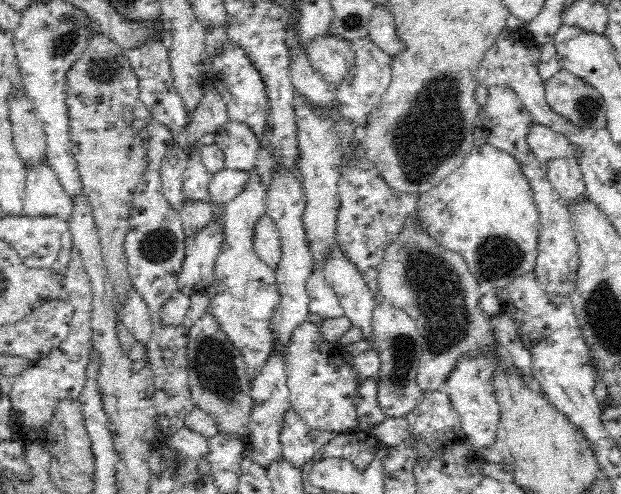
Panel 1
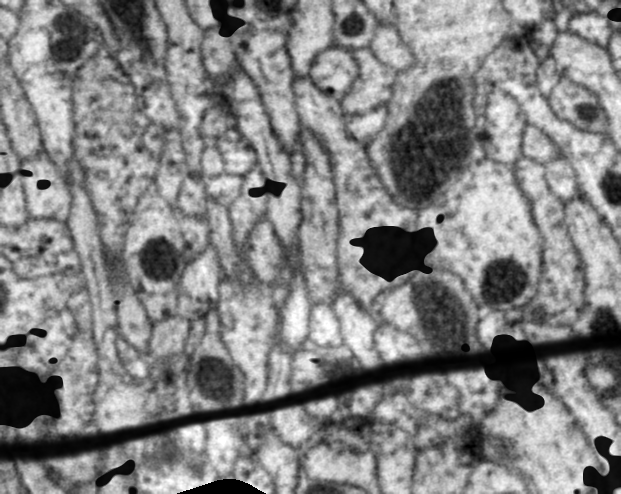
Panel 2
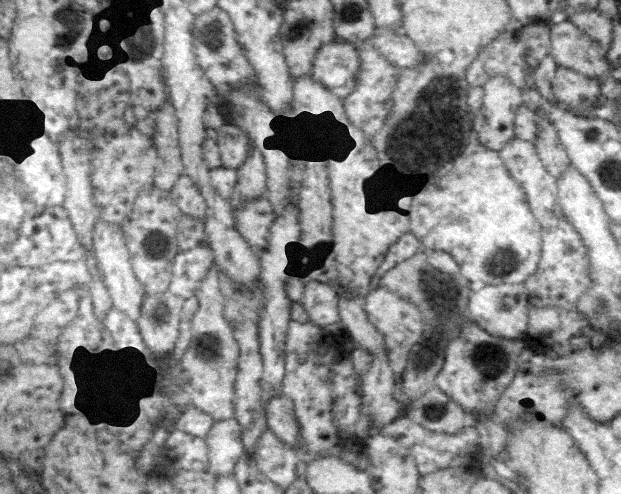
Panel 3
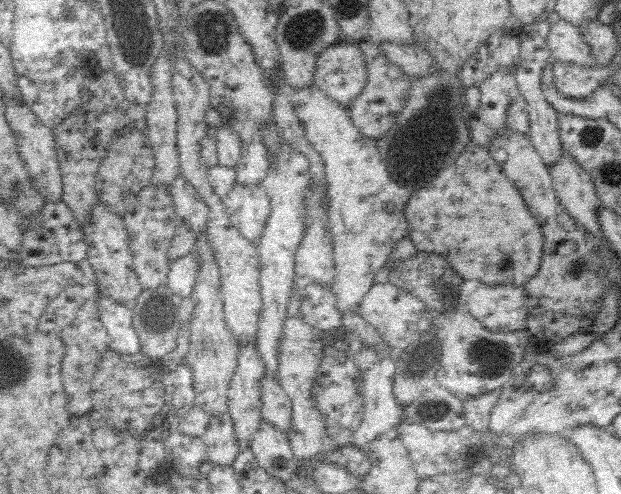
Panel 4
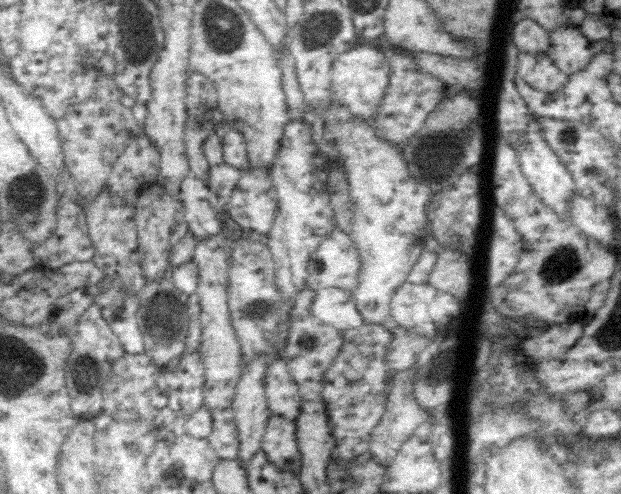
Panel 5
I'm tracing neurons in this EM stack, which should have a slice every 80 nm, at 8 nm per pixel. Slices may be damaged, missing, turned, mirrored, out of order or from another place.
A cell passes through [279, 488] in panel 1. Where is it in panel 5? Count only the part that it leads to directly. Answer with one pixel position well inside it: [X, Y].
[280, 444]

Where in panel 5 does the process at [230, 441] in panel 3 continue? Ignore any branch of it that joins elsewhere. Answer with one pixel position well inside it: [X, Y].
[224, 438]

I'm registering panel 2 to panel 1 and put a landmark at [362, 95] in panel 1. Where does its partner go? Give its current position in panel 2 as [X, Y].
[363, 105]

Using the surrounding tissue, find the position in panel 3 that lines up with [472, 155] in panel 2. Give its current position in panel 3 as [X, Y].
[470, 143]

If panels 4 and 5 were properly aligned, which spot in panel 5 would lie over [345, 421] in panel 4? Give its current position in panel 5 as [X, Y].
[364, 422]

